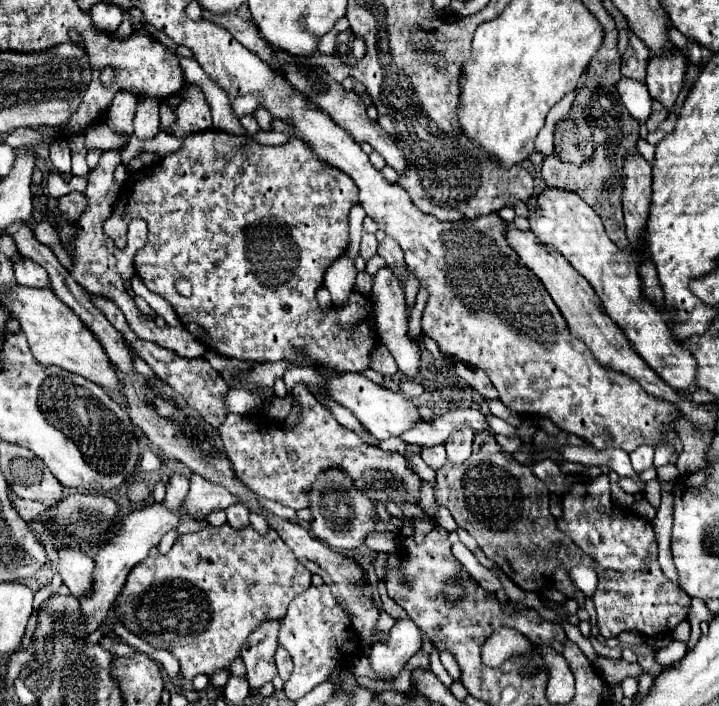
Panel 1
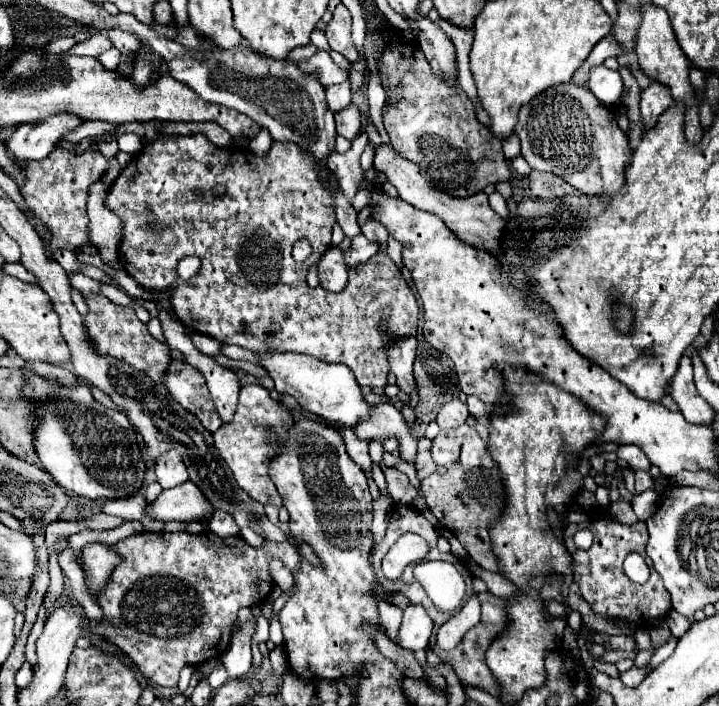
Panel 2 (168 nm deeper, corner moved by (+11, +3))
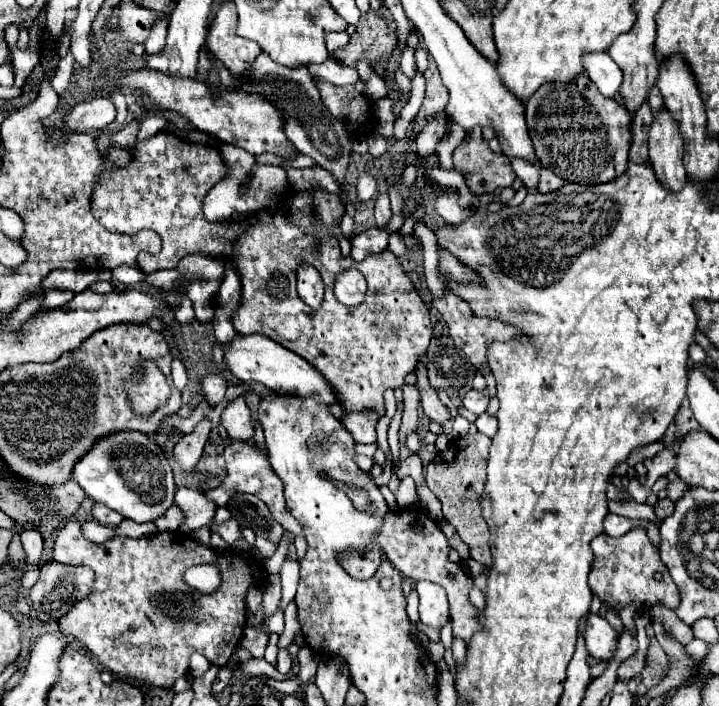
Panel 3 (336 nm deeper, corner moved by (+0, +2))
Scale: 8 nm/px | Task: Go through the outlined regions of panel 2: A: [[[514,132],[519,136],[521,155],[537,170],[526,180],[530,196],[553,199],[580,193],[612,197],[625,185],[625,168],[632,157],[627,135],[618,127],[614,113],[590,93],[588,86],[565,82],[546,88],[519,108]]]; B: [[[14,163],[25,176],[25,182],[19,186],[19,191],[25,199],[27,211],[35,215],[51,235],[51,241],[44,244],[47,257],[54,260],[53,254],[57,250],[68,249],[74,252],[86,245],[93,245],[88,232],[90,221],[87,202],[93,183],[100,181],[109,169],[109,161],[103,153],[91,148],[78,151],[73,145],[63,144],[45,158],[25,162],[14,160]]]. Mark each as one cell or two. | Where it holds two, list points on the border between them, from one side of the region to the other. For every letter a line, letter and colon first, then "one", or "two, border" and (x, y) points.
A: two, border (537, 171), (541, 170), (556, 174), (568, 182), (577, 192)
B: one

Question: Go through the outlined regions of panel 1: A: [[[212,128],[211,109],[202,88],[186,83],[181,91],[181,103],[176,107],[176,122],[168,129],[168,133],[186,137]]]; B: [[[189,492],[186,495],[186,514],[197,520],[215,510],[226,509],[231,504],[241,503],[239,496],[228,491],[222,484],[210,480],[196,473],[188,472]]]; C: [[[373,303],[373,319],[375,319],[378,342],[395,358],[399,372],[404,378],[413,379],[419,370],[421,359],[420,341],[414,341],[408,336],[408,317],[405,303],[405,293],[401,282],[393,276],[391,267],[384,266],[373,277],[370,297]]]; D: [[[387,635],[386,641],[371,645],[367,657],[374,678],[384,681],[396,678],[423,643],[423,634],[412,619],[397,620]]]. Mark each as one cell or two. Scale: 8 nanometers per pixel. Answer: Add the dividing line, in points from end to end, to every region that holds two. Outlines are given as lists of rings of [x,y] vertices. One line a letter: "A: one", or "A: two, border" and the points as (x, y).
A: one
B: one
C: one
D: one

